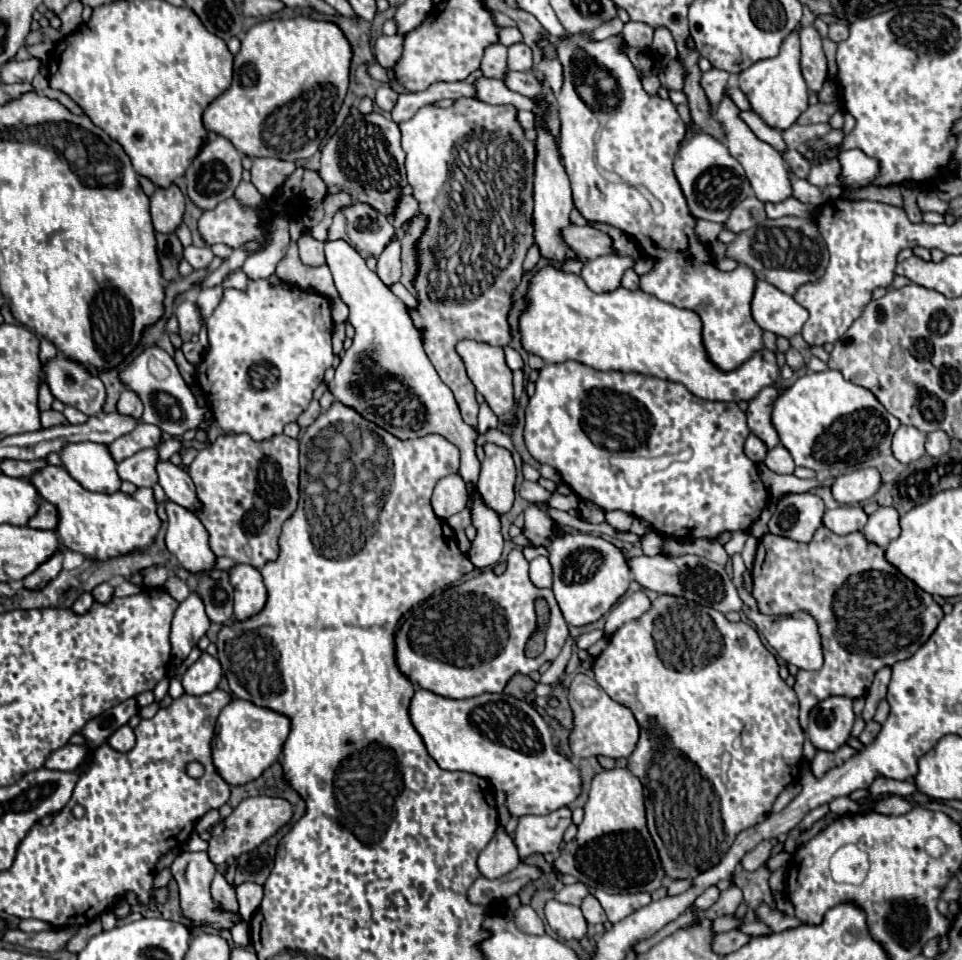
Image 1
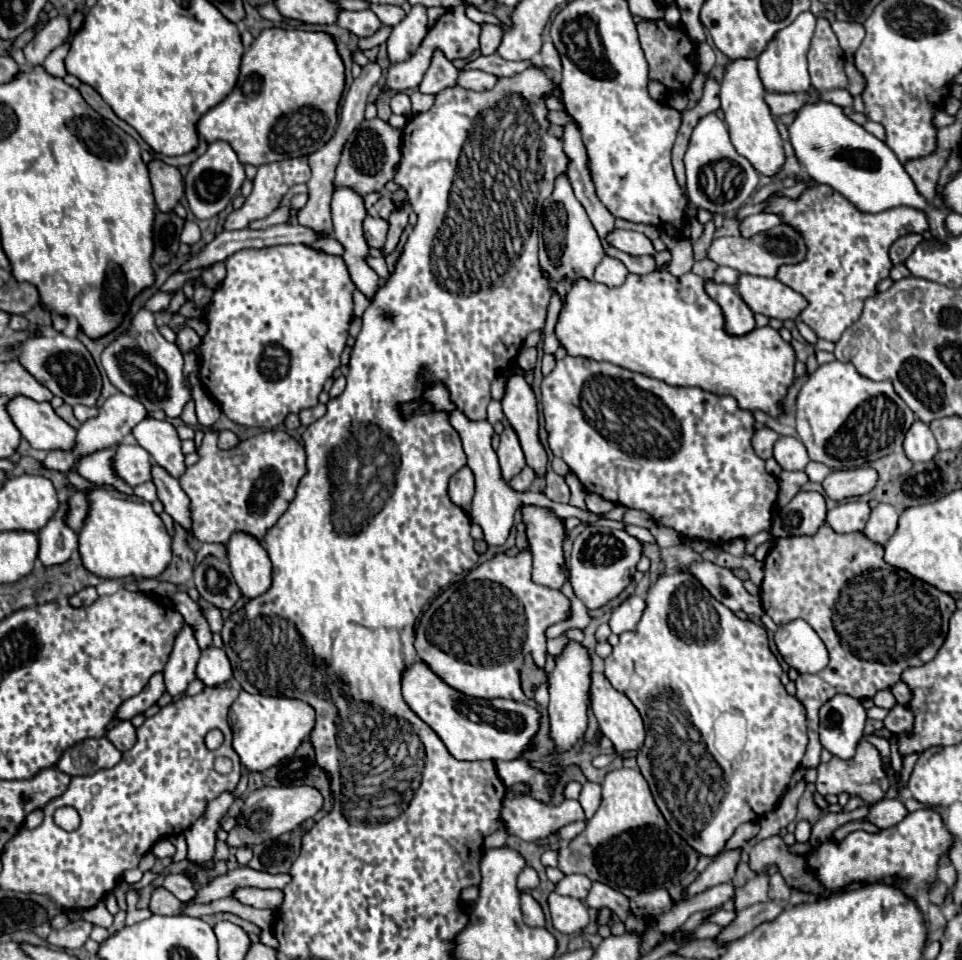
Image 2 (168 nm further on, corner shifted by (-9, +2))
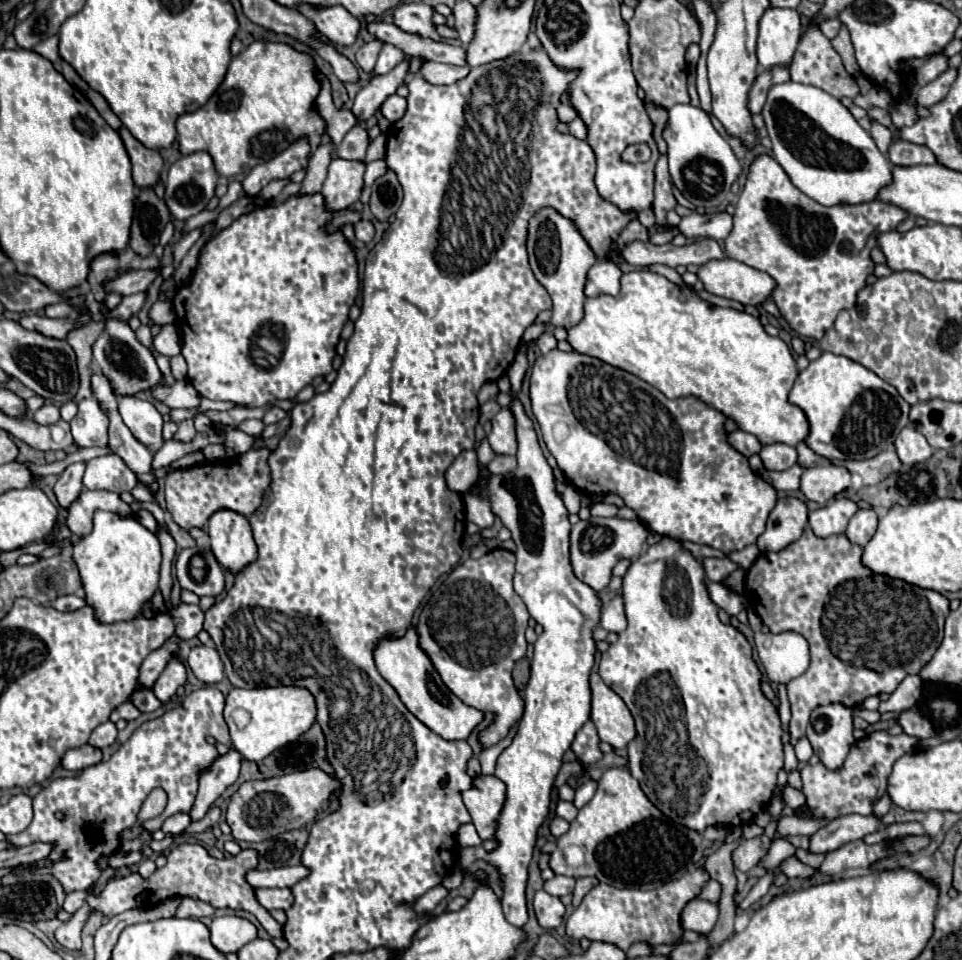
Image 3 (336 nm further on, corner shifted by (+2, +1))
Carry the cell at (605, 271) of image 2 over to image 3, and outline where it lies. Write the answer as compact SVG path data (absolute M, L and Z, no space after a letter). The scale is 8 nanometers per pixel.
M597 261L589 275L587 275L587 283L585 283L585 295L587 297L597 297L597 295L617 295L621 285L621 269L613 263L613 261Z

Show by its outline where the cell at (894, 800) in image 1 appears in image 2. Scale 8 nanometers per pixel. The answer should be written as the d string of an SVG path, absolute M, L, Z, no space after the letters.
M884 798L870 808L870 814L866 818L872 824L876 824L878 828L890 828L890 826L898 824L906 814L908 814L908 810L900 800L886 800Z

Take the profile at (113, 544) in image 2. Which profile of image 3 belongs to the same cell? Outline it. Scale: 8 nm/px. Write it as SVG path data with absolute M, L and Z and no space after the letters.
M97 511L93 531L75 541L73 559L83 579L85 601L99 623L121 623L139 617L143 613L143 605L149 603L159 589L159 539L135 517L121 519L115 513Z

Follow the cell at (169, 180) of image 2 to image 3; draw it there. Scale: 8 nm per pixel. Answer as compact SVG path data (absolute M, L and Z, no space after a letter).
M127 127L119 129L119 135L125 143L125 149L129 153L131 165L133 165L133 183L135 185L155 185L159 179L159 173L163 169L163 159L157 149L149 149L143 143L139 143Z

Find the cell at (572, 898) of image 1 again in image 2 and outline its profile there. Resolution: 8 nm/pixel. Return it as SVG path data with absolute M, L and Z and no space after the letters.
M572 874L572 876L564 876L558 884L556 884L556 892L560 896L572 896L572 898L578 898L578 900L584 900L590 892L590 886L592 882L582 876L582 874Z

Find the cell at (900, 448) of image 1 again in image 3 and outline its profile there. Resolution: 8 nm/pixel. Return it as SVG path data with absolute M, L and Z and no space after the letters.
M905 427L899 433L899 437L895 439L895 447L901 463L905 465L927 461L933 455L933 447L927 443L927 439L911 427Z

